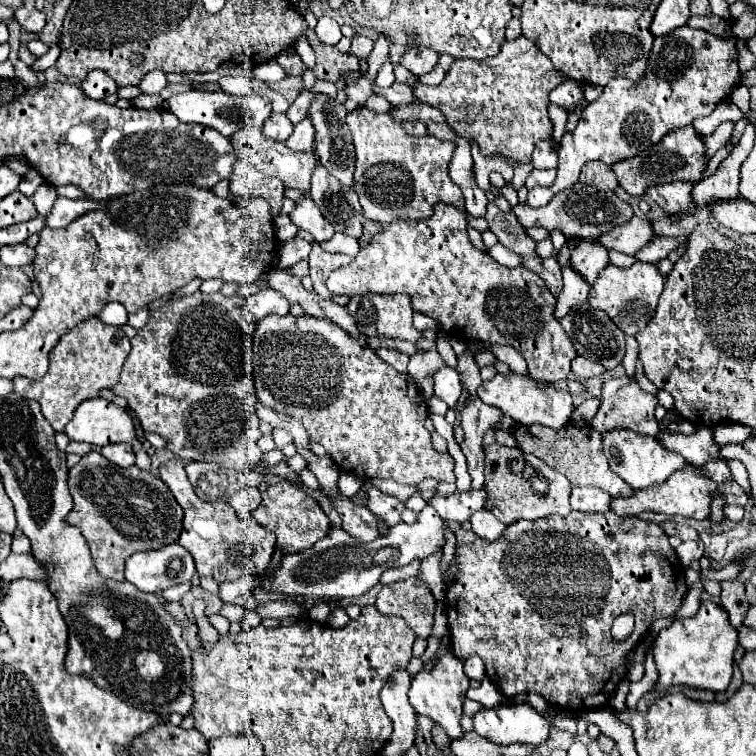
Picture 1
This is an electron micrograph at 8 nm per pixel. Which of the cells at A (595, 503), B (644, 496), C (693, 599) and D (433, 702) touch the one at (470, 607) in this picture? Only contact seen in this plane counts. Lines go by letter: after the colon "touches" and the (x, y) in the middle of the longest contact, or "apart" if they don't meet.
A: touches (591, 512)
B: touches (622, 515)
C: touches (682, 601)
D: touches (456, 656)

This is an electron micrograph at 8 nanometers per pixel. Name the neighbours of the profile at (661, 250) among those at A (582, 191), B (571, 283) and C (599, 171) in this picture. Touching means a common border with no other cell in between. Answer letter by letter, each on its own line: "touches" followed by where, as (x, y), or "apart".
A: apart
B: apart
C: apart

